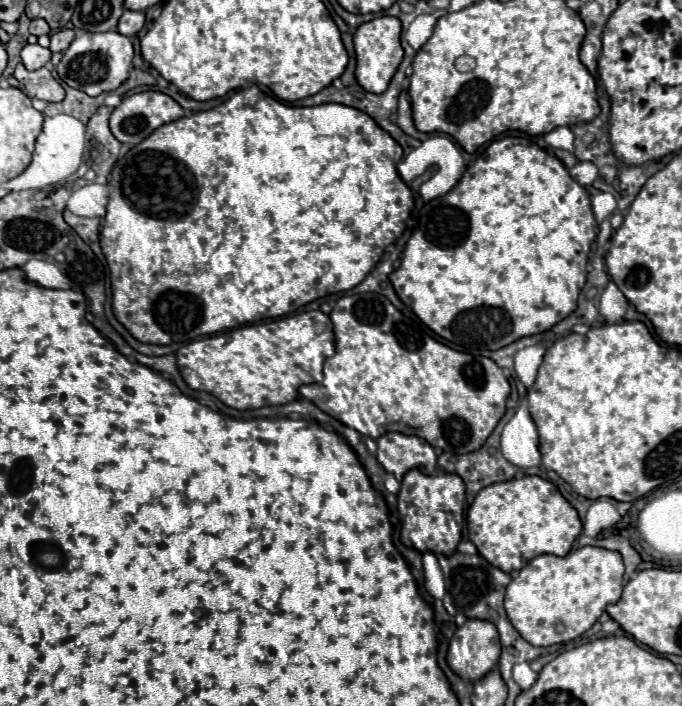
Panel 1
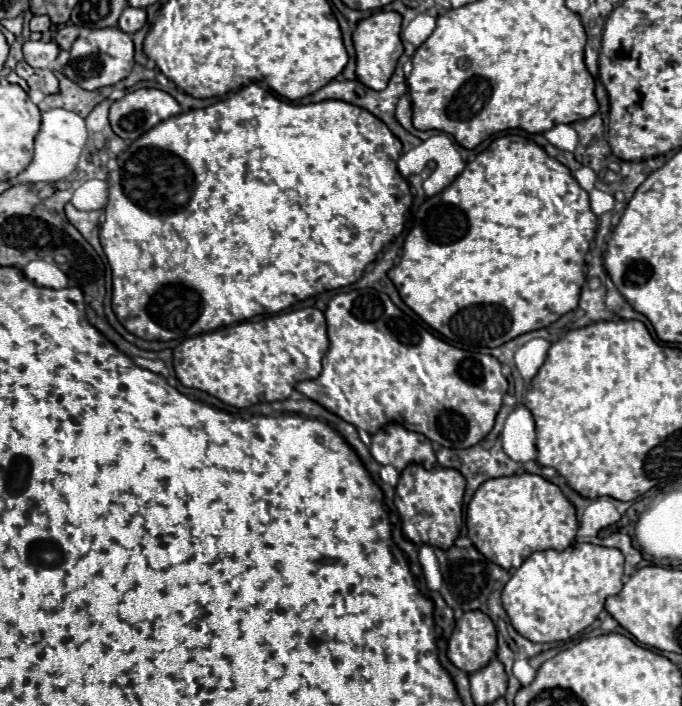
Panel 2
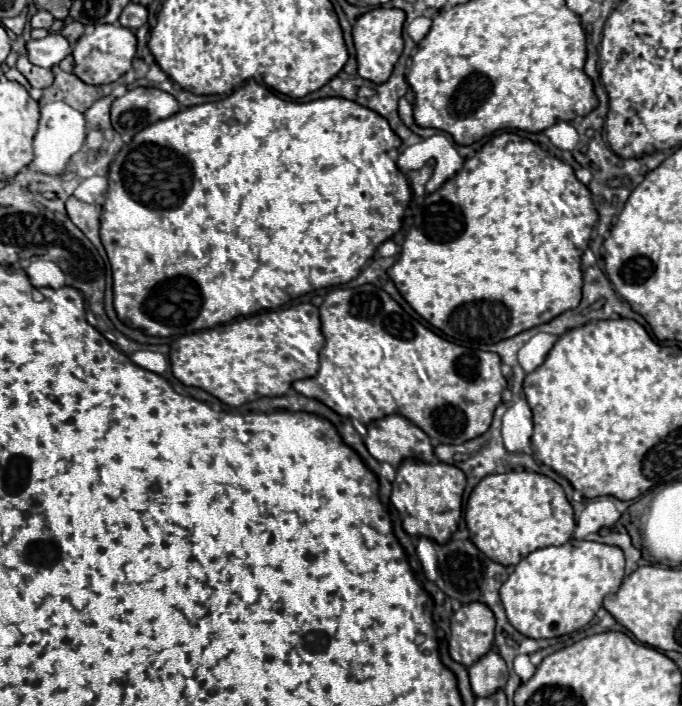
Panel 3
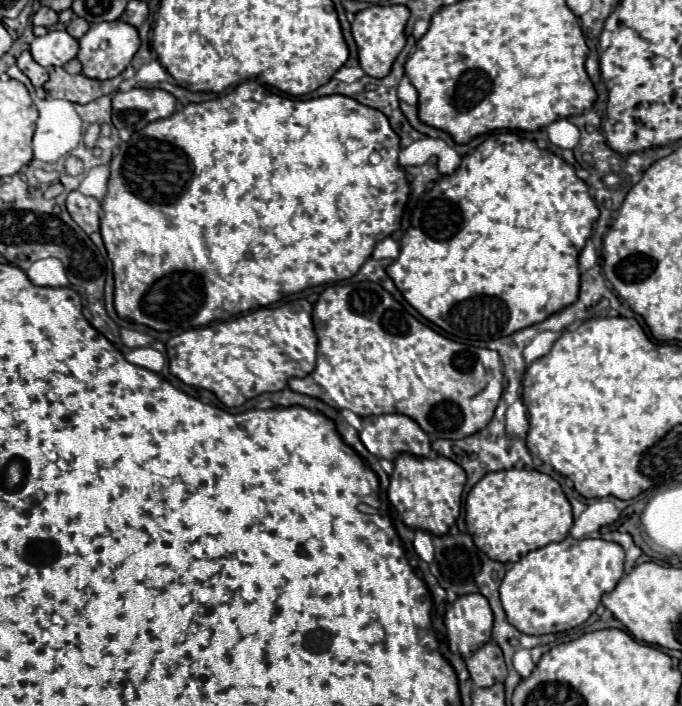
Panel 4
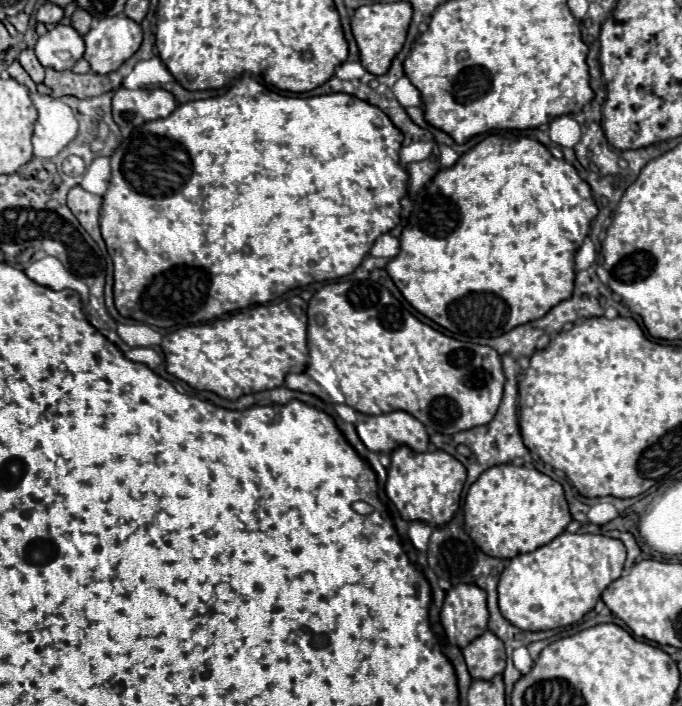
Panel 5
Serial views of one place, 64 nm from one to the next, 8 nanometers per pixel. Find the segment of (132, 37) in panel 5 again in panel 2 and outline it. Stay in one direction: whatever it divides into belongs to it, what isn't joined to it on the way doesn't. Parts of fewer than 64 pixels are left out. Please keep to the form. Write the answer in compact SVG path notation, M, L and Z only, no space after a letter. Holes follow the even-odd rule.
M98 28L84 30L70 50L70 62L64 68L64 74L70 80L76 80L86 90L96 90L102 86L112 86L124 80L134 66L134 42L120 28Z

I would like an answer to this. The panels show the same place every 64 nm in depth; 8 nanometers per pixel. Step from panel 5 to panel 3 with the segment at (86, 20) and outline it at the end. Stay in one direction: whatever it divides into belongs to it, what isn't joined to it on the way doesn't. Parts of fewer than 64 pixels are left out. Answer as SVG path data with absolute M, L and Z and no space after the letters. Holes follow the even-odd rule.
M78 20L66 22L66 26L60 30L60 34L62 34L64 38L68 38L70 44L76 44L76 40L82 36L82 32L84 32L84 24L78 22Z

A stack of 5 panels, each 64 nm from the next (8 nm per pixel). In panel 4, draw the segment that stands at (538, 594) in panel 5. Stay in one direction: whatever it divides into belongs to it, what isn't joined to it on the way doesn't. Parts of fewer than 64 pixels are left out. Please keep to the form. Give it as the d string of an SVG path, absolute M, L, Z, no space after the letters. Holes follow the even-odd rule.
M572 538L552 542L522 556L504 576L500 584L500 602L508 622L524 634L552 634L580 626L598 608L604 592L610 592L624 574L624 548L602 538Z

